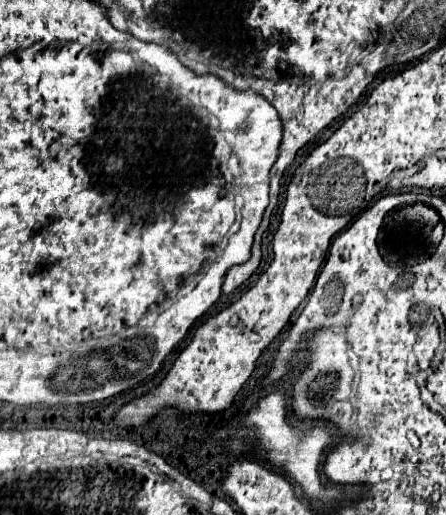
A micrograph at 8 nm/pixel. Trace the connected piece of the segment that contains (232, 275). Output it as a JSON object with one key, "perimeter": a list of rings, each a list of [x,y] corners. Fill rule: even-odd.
{"perimeter":[[[255,244],[255,246],[253,246],[253,256],[251,256],[251,260],[245,262],[245,264],[233,266],[233,268],[227,272],[225,282],[223,282],[223,294],[229,294],[229,292],[233,292],[235,288],[239,288],[239,286],[257,270],[259,262],[261,262],[261,246]]]}

